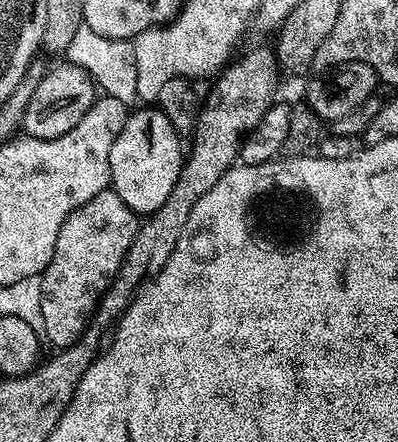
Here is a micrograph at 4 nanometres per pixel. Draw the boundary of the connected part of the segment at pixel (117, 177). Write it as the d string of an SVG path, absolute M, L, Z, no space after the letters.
M141 108L126 117L123 132L115 136L115 144L111 144L111 168L109 169L109 185L138 216L154 214L171 196L171 188L175 188L175 180L179 180L179 172L183 161L182 135L167 120L160 108Z

